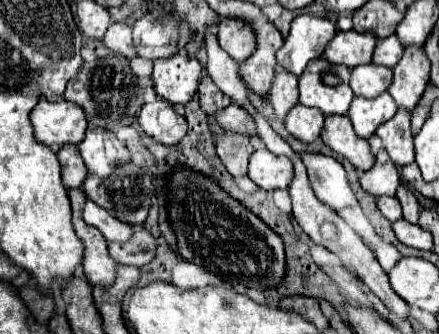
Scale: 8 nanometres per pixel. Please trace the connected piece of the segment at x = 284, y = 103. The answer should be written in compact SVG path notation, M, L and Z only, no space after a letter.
M280 69L270 87L270 103L280 121L286 119L290 109L298 105L298 77Z

